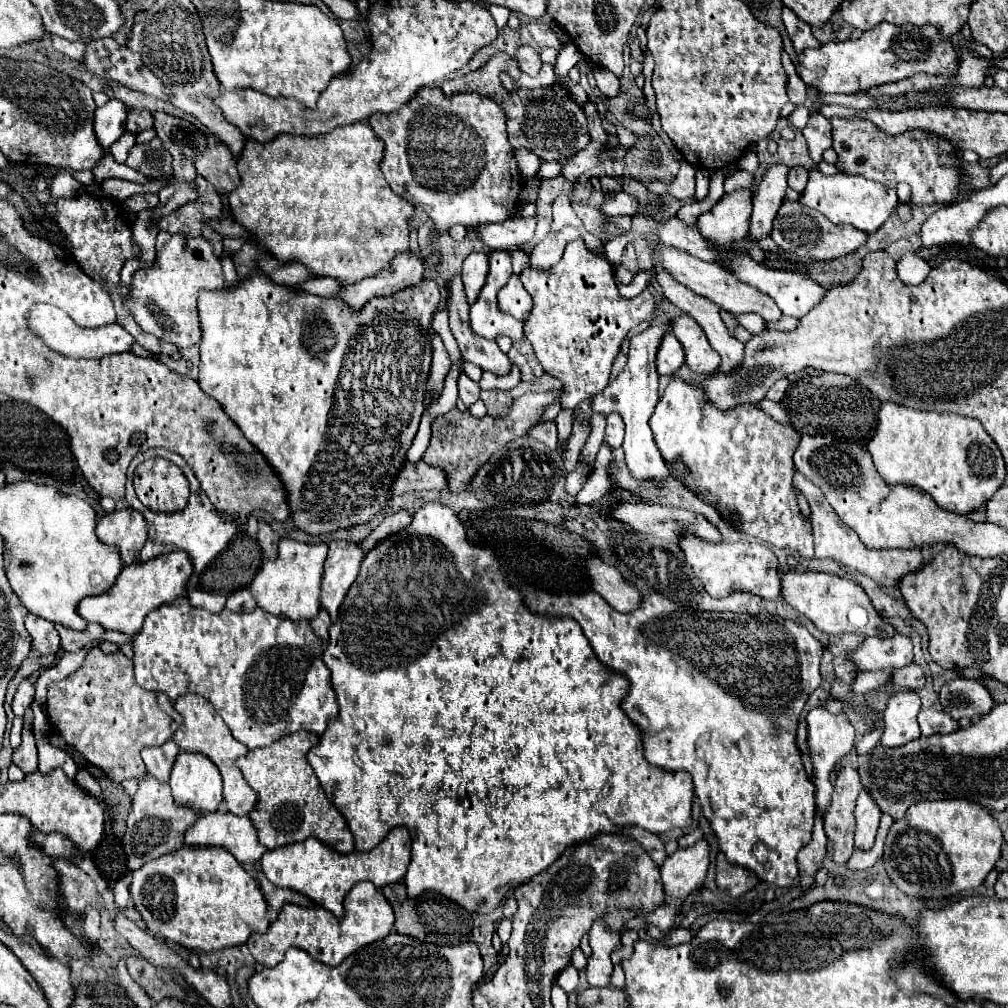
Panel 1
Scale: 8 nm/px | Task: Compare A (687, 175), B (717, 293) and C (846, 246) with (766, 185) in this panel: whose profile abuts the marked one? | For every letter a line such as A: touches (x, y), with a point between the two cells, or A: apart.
A: apart
B: apart
C: touches (774, 218)

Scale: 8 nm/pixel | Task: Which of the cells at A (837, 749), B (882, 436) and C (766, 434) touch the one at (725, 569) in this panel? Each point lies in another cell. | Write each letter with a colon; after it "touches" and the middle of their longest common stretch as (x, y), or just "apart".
A: apart
B: apart
C: touches (762, 542)

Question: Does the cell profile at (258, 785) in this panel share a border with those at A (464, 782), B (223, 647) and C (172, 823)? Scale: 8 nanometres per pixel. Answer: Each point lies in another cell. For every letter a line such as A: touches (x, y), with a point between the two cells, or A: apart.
A: touches (326, 794)
B: touches (286, 735)
C: apart

